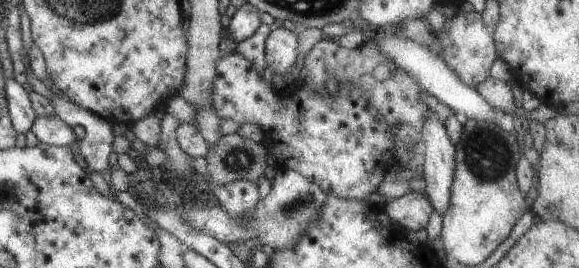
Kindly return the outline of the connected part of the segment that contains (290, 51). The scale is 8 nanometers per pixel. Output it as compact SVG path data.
M280 25L271 30L264 42L264 57L274 76L285 74L297 60L298 33L295 29Z

